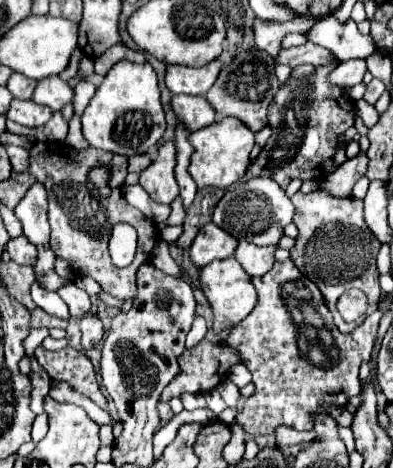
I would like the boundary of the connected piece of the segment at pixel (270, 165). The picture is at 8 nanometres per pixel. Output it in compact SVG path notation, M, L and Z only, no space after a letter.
M333 59L331 65L315 67L315 73L307 79L287 79L279 85L269 107L273 135L265 151L249 167L253 177L271 177L285 189L291 179L319 179L323 175L323 169L327 169L335 155L335 141L331 137L355 123L355 107L349 97L351 87L339 87L329 81L329 73L337 65L339 61Z

